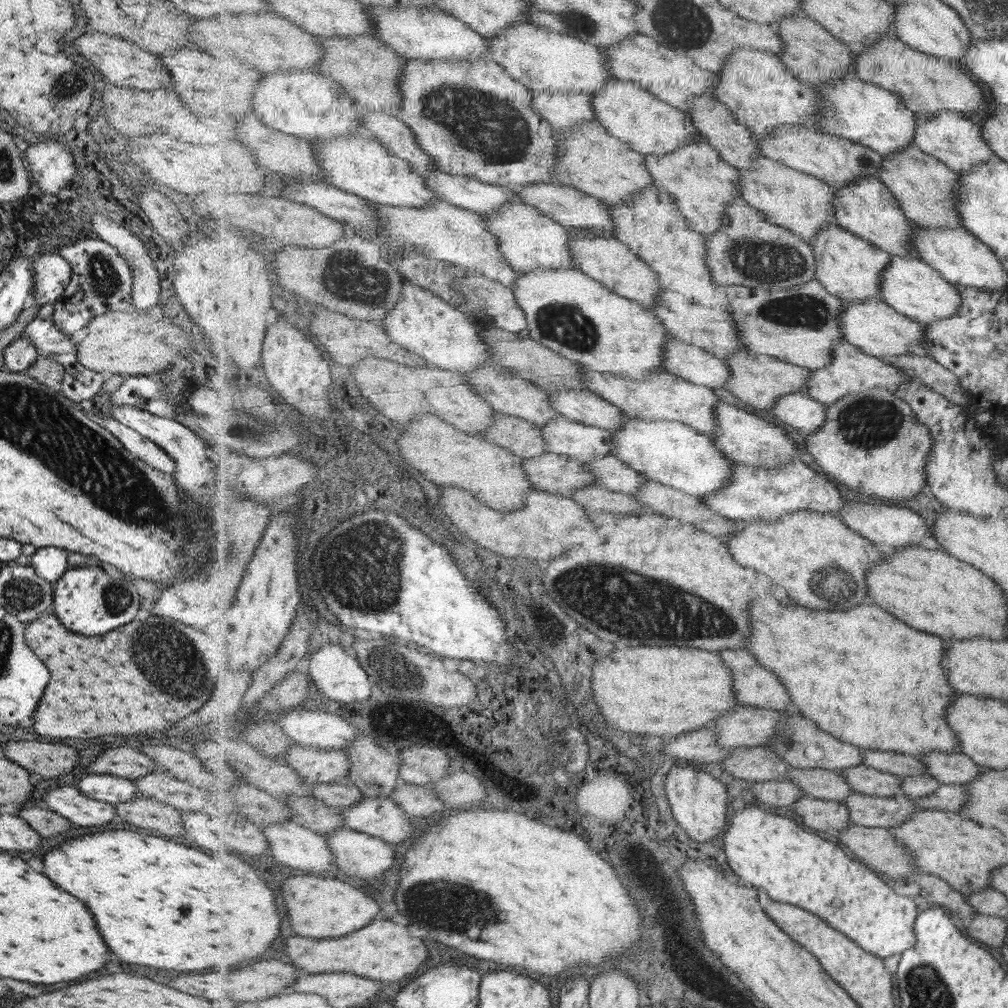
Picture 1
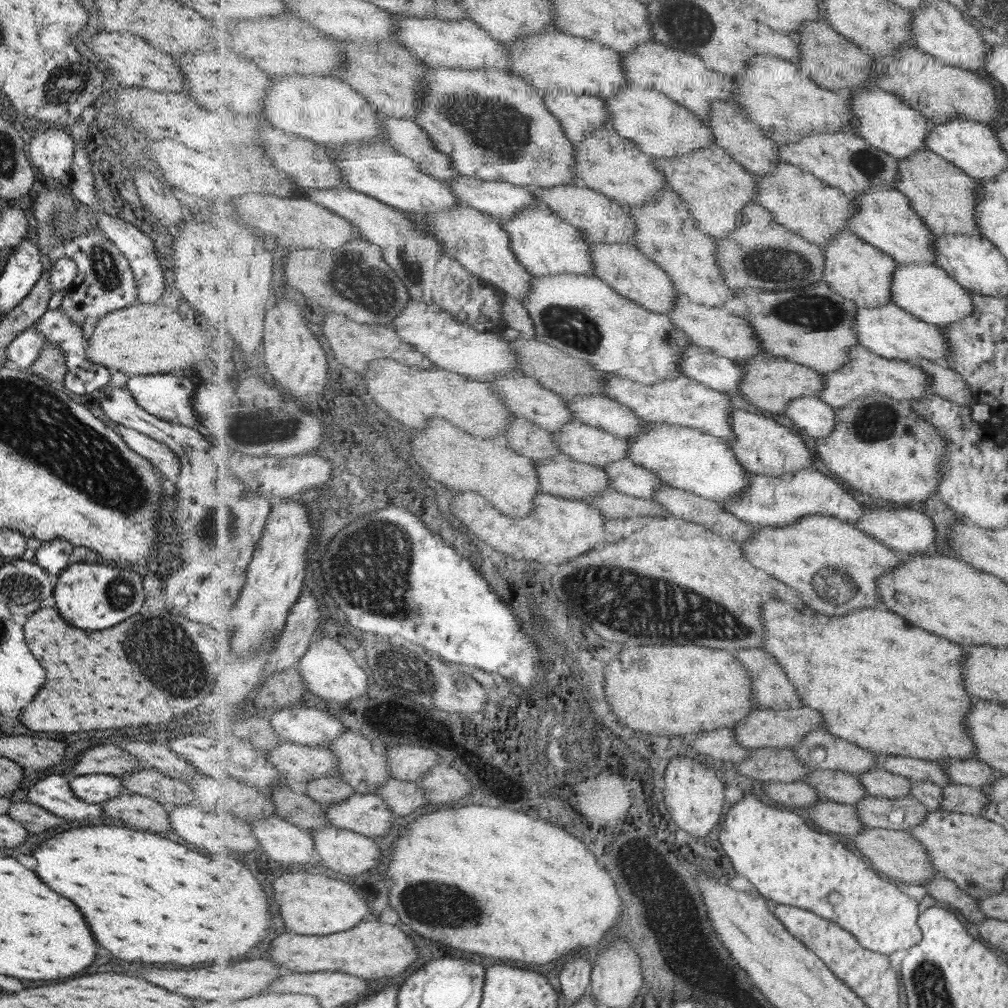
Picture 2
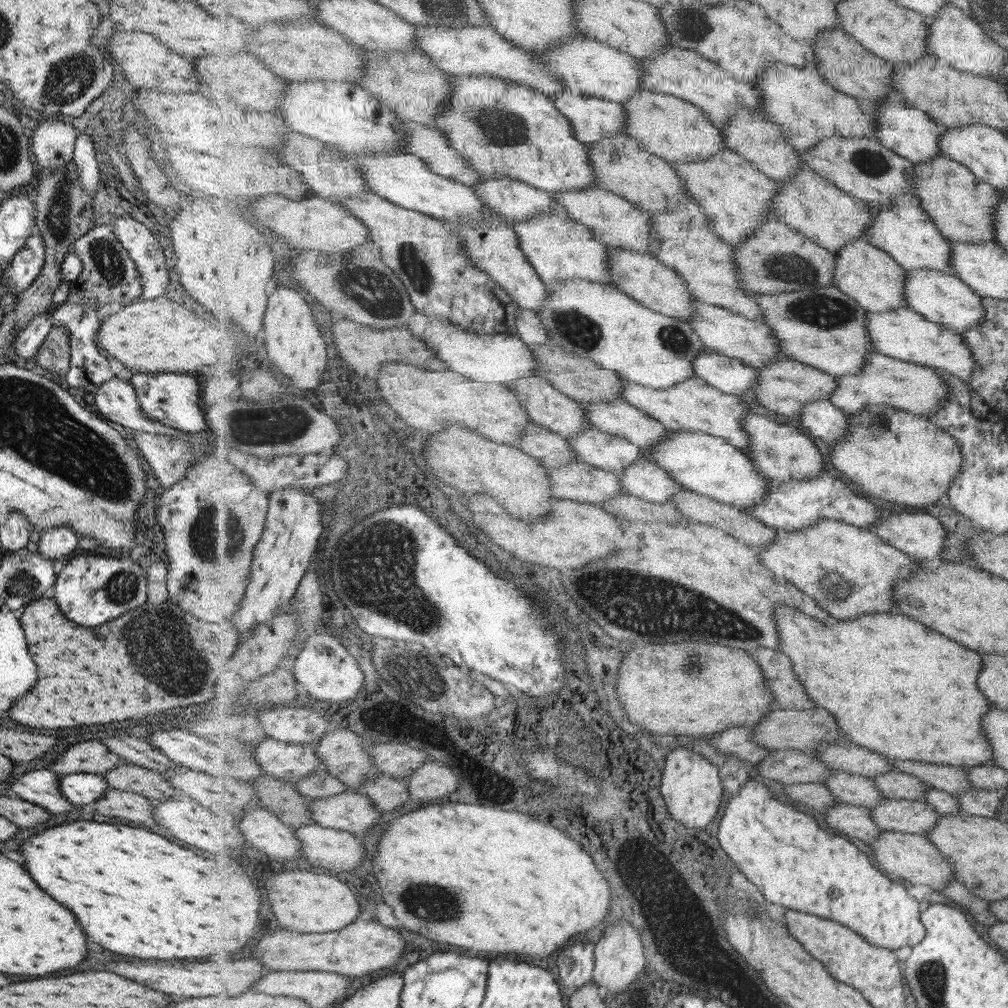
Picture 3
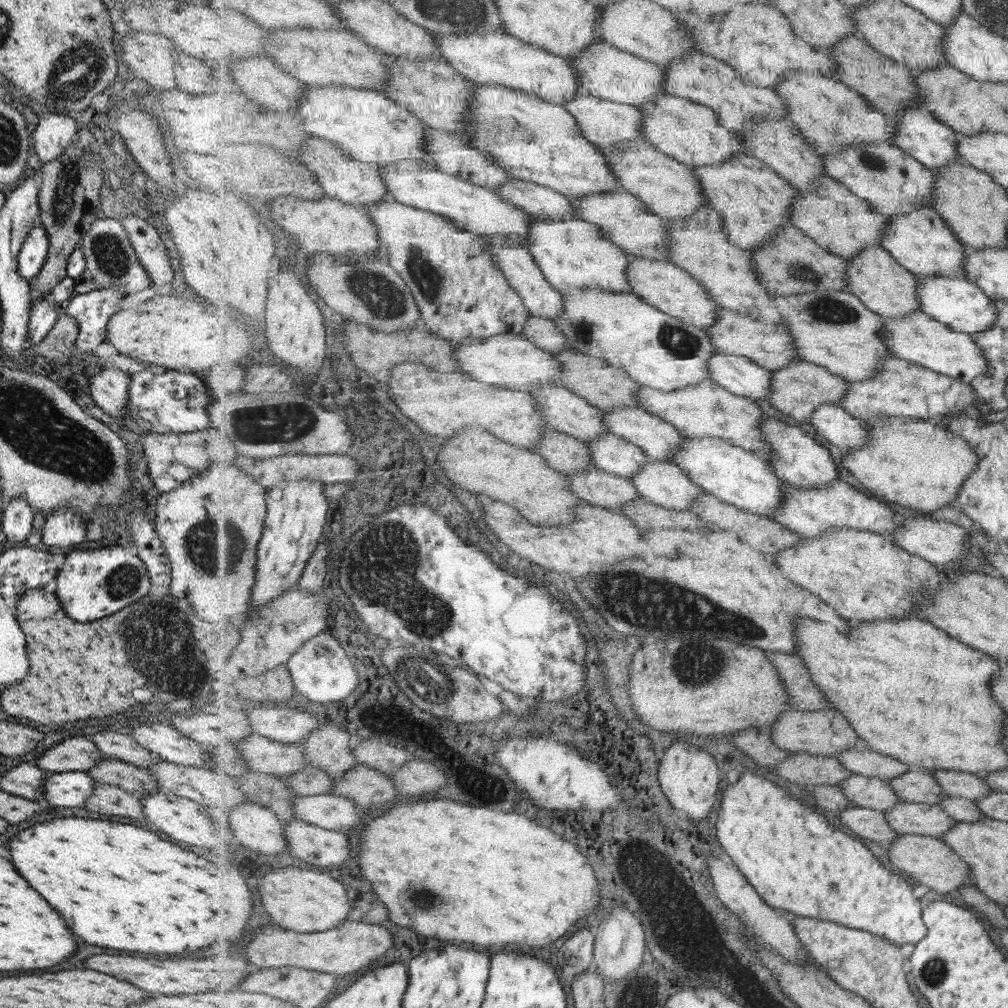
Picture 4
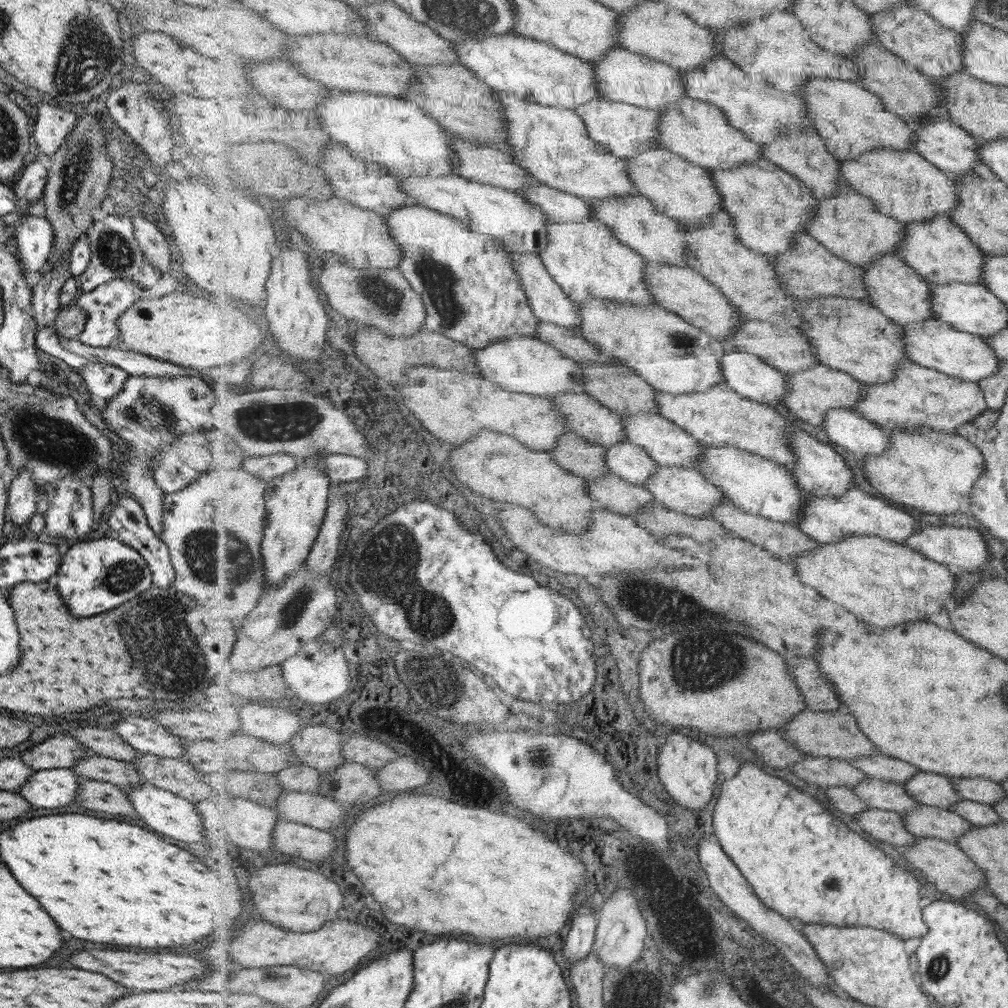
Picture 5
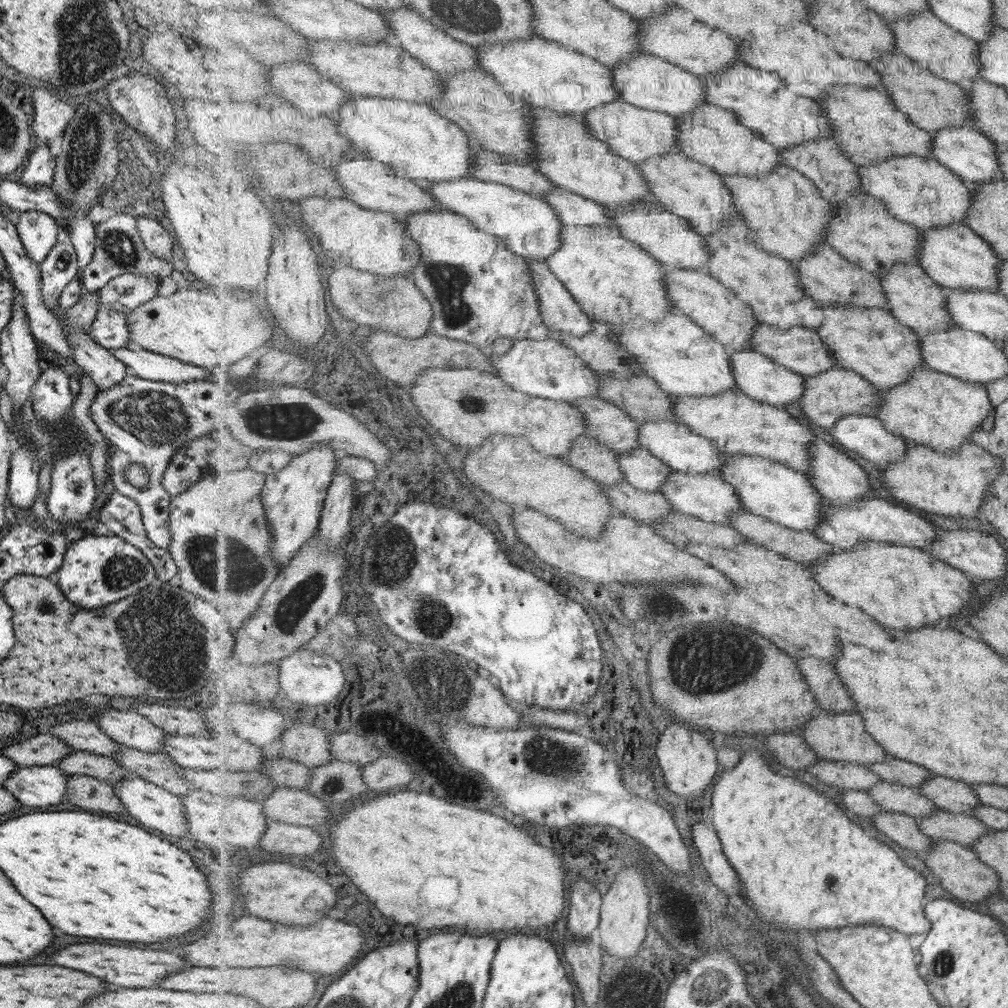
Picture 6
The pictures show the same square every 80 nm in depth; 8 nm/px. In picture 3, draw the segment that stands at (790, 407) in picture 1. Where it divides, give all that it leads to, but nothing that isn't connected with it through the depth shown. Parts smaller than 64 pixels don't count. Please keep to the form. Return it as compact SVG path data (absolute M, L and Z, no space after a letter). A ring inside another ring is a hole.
M830 399L814 400L799 416L800 427L831 444L839 442L850 427L849 415Z

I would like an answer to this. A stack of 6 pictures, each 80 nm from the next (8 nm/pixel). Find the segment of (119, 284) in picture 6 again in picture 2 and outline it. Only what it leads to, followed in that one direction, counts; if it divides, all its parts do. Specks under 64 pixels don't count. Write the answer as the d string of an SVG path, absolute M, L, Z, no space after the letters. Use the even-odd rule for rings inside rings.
M59 308L46 309L46 311L34 322L34 329L37 329L45 341L49 341L57 345L64 354L66 362L66 374L64 382L60 383L60 387L65 387L69 392L75 395L91 394L93 390L103 388L109 382L111 371L104 366L88 361L86 357L86 339L83 337L83 328L81 325L72 323L72 320Z

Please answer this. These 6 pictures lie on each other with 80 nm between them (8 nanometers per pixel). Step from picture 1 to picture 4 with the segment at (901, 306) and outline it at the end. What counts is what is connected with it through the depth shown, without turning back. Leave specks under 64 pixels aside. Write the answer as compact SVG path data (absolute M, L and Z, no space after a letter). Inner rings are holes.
M936 277L921 279L918 293L920 296L921 310L932 316L935 320L948 324L957 332L975 335L993 328L998 321L998 306L996 300L991 298L975 283L965 277Z

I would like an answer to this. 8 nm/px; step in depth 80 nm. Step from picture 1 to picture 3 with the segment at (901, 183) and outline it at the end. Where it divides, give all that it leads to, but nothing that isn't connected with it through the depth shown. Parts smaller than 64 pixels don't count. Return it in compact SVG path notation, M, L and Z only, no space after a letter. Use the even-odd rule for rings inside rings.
M939 155L932 160L916 163L916 190L922 207L932 216L941 232L954 242L996 240L996 206L1002 202L1002 191L978 177L968 166Z

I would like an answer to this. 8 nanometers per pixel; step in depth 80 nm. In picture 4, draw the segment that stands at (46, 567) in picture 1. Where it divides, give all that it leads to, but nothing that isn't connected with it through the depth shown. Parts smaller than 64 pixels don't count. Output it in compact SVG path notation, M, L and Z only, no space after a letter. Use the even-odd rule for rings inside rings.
M59 508L44 516L39 538L45 550L62 551L85 541L85 525L73 510Z

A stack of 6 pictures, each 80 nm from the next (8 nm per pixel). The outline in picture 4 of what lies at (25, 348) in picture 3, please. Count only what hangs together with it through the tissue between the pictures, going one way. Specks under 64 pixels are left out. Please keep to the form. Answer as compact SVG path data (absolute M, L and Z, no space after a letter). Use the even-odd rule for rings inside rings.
M49 297L37 300L30 306L28 320L28 346L36 345L53 326L60 313L61 306L56 305Z

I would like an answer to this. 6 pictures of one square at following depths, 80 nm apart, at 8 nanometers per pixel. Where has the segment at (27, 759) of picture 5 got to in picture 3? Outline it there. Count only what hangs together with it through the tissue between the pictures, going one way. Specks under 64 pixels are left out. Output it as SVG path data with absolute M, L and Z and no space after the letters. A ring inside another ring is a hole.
M86 740L67 747L46 768L57 775L87 773L99 775L127 763L111 752L101 741Z

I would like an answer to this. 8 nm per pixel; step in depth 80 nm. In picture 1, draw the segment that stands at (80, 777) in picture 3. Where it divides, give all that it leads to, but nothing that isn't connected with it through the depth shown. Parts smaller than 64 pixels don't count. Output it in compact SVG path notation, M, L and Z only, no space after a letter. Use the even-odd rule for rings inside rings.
M106 774L86 775L74 786L83 796L111 805L140 796L131 780Z

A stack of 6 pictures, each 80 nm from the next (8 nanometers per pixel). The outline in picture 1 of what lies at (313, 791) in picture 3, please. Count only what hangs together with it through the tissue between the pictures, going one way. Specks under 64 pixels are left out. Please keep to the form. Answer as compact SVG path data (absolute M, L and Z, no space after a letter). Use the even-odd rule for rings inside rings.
M348 781L315 783L313 787L314 797L343 811L366 797L355 783Z

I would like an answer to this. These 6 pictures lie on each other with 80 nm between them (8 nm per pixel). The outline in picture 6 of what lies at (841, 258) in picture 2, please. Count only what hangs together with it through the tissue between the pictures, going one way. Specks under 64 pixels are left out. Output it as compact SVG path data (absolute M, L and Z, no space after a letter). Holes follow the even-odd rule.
M897 264L889 273L879 274L881 288L886 290L889 312L899 319L900 323L910 326L920 336L937 334L942 330L957 327L951 311L948 309L948 288L939 284L925 272L921 265Z

